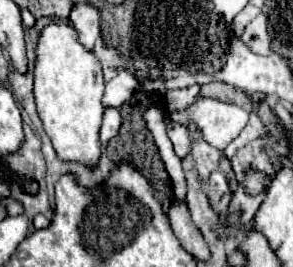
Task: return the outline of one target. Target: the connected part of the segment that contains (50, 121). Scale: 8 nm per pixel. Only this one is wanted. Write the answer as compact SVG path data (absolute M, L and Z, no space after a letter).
M49 23L41 29L35 47L33 93L37 113L51 143L63 161L95 165L101 153L99 127L103 117L103 69L95 51L79 43L77 29L69 23Z

